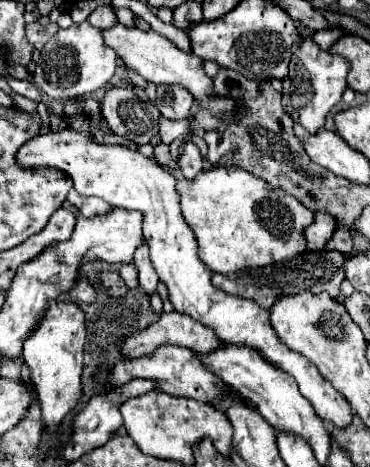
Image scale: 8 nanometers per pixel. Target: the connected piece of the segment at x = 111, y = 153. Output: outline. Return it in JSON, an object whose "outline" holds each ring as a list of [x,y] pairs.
{"outline":[[[76,129],[52,131],[26,141],[20,147],[16,161],[22,167],[44,165],[62,169],[72,177],[74,189],[80,195],[96,195],[108,201],[112,207],[140,211],[144,215],[142,229],[144,239],[150,247],[152,265],[160,277],[160,283],[168,287],[174,309],[180,313],[188,313],[196,321],[212,327],[216,335],[226,343],[248,345],[256,349],[266,361],[292,375],[300,387],[300,393],[312,403],[314,411],[324,421],[330,421],[338,429],[346,429],[352,423],[354,413],[348,401],[336,389],[332,389],[332,385],[320,375],[320,371],[308,359],[304,359],[300,353],[290,351],[276,337],[270,325],[268,309],[262,309],[258,303],[250,299],[228,295],[212,285],[212,271],[200,261],[196,237],[180,213],[174,175],[170,175],[158,163],[142,157],[138,151],[126,145],[96,143],[92,137],[88,137],[88,133]]]}

